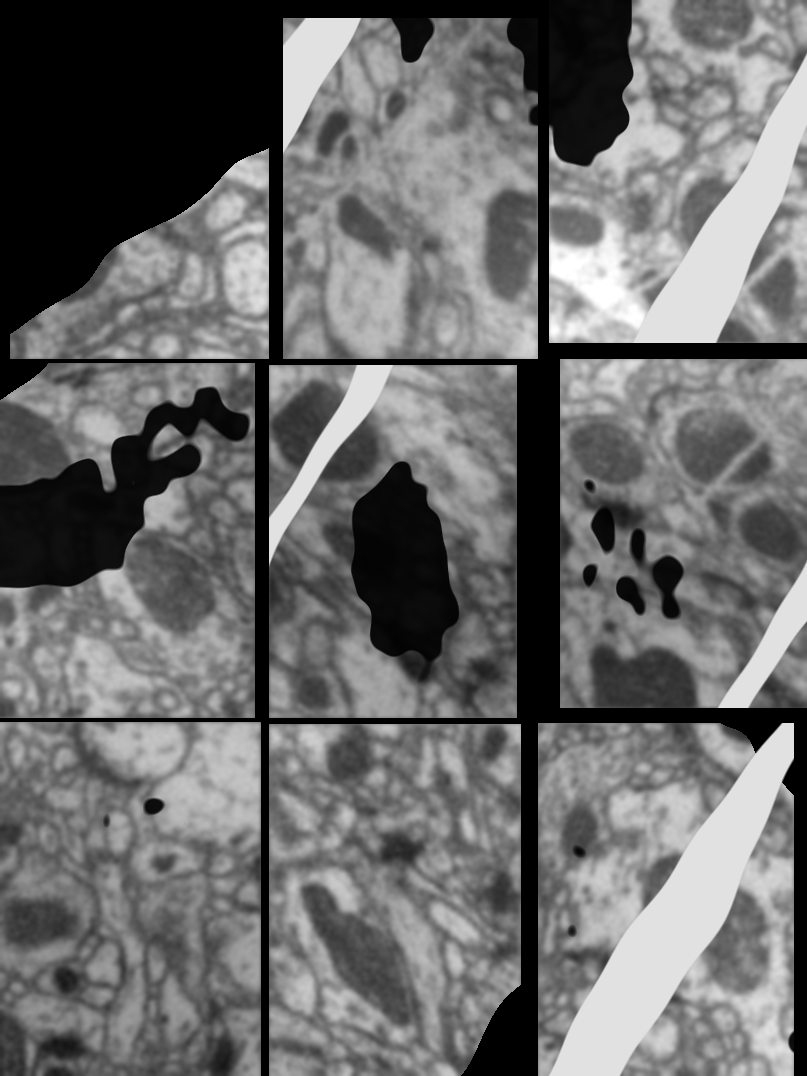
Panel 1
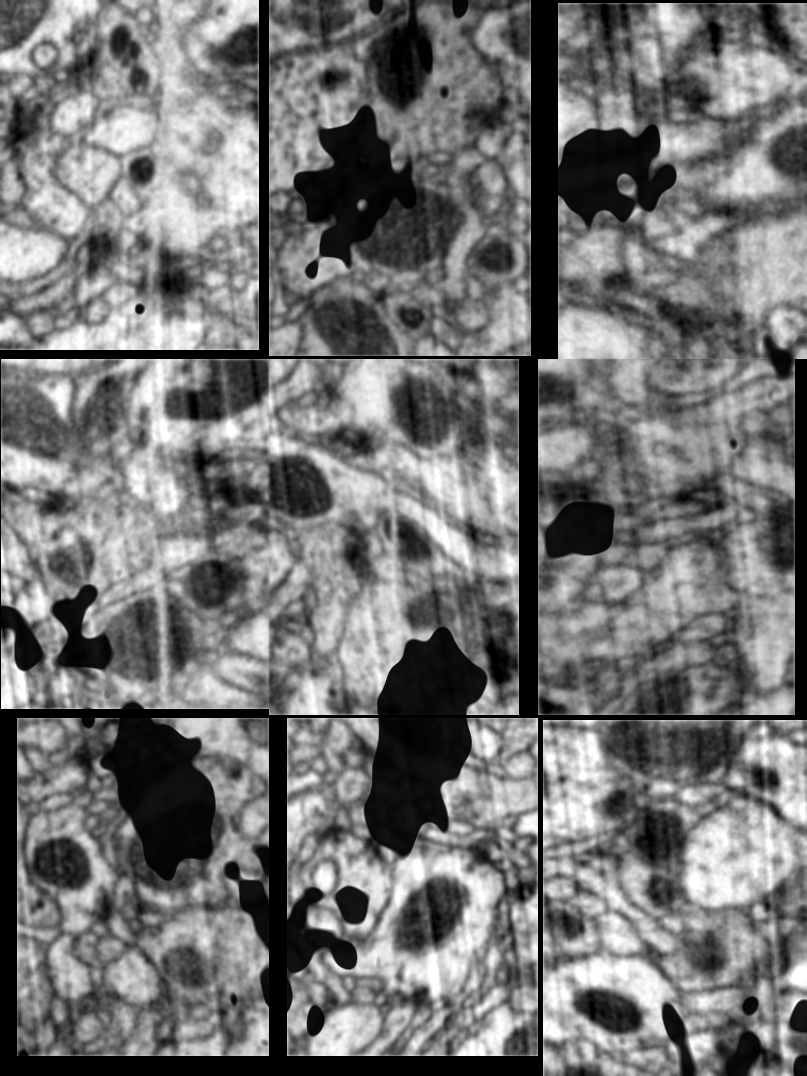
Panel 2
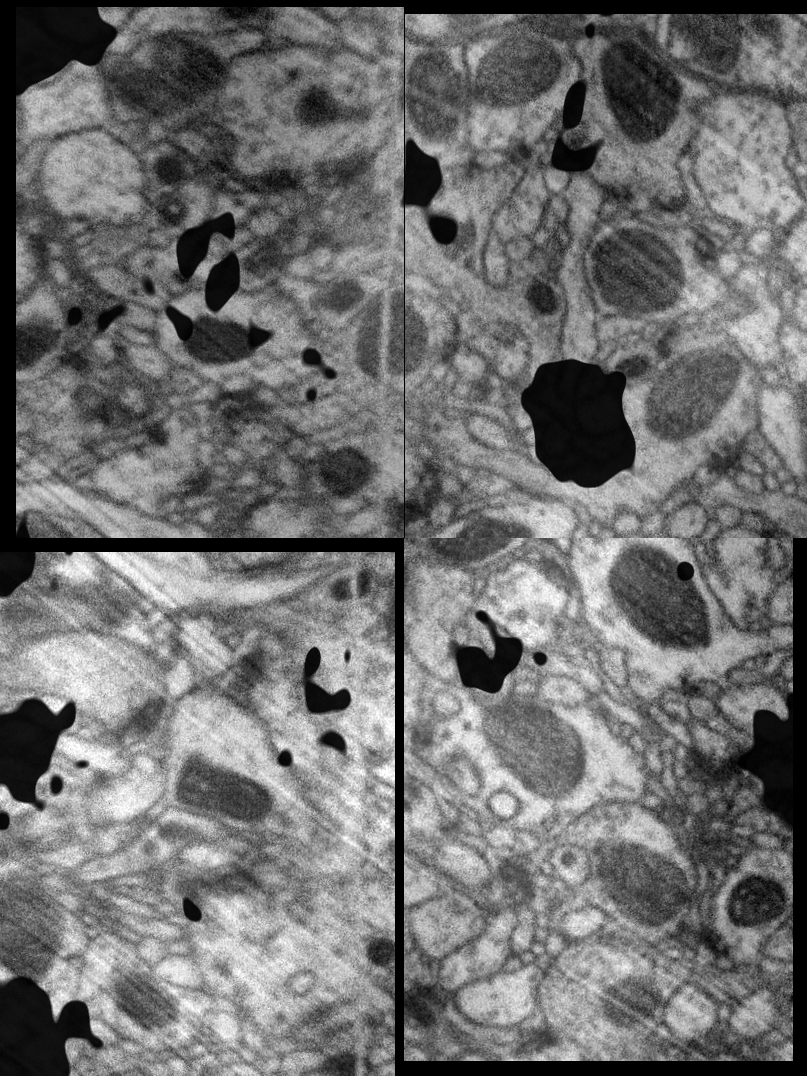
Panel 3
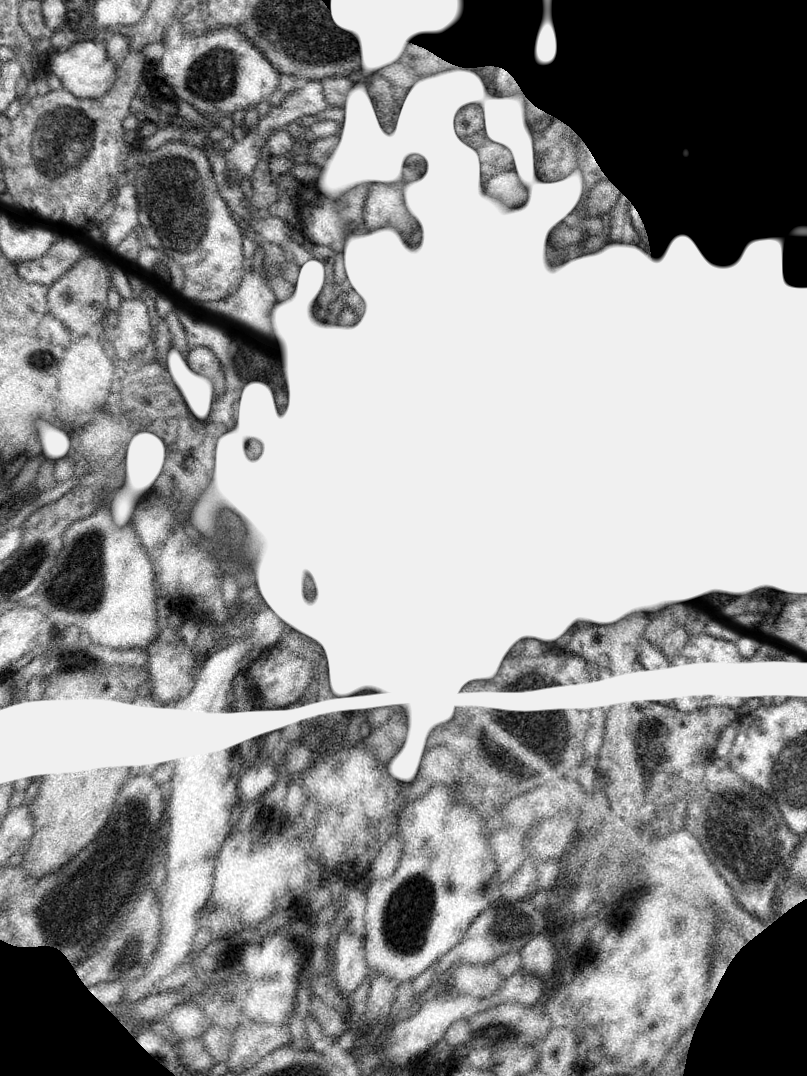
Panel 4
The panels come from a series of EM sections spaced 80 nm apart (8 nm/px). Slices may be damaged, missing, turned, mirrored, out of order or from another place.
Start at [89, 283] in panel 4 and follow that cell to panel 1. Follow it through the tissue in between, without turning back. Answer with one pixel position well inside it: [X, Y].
[381, 62]

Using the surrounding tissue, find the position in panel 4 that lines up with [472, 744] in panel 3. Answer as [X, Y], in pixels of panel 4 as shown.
[228, 373]

